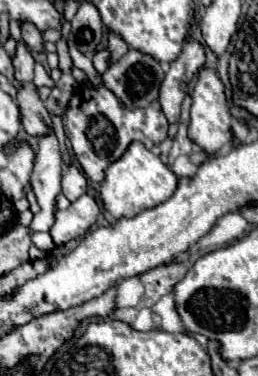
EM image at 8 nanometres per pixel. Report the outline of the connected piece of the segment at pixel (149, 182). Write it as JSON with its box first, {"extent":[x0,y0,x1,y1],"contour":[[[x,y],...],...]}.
{"extent":[98,141,178,217],"contour":[[[132,141],[128,151],[114,163],[110,163],[104,171],[104,181],[100,183],[98,195],[106,211],[112,217],[136,217],[138,213],[152,209],[172,197],[178,185],[178,177],[160,161],[158,155],[148,151],[140,141]]]}

